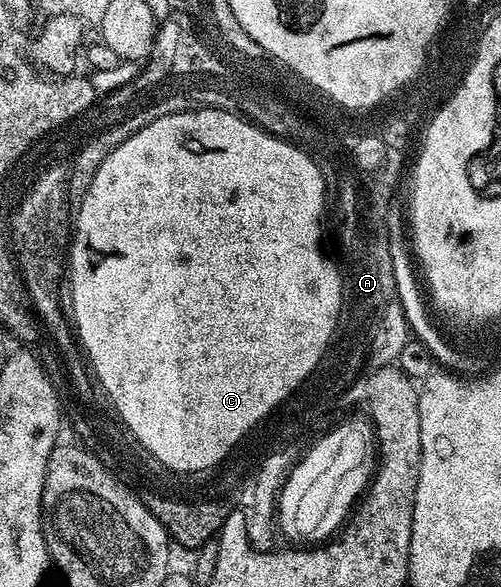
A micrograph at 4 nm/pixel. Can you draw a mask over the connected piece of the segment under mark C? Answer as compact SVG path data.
M184 110L181 114L172 114L163 116L151 124L147 124L141 130L135 131L131 137L123 144L119 144L99 164L99 168L89 180L89 186L82 193L82 204L78 208L75 219L75 225L72 229L71 245L69 247L69 264L67 278L73 282L73 302L71 309L73 312L73 325L77 331L77 337L88 361L91 363L92 373L98 382L101 383L102 390L105 391L106 398L113 403L113 409L116 411L118 419L124 423L131 433L133 433L167 468L175 470L181 466L182 470L192 466L210 466L215 459L221 457L224 450L229 450L233 444L235 447L240 445L242 433L248 426L252 426L253 421L261 418L261 413L269 410L269 407L277 402L279 396L289 394L293 386L301 383L301 378L307 377L309 366L317 362L319 348L325 346L327 331L333 327L333 266L325 266L325 257L321 250L317 250L317 170L309 172L307 162L299 160L299 154L285 154L285 142L283 138L273 137L266 133L259 126L240 118L237 115L229 114L223 110Z

